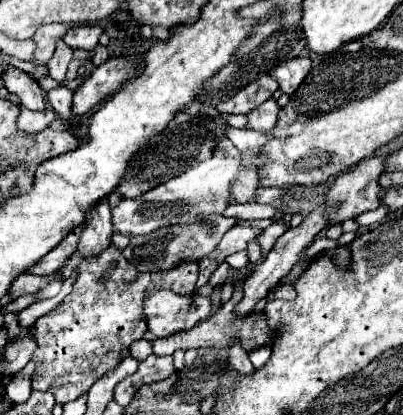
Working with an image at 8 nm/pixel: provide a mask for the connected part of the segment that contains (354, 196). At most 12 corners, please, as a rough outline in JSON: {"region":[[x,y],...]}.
{"region":[[383,157],[341,173],[325,197],[327,223],[379,207]]}

